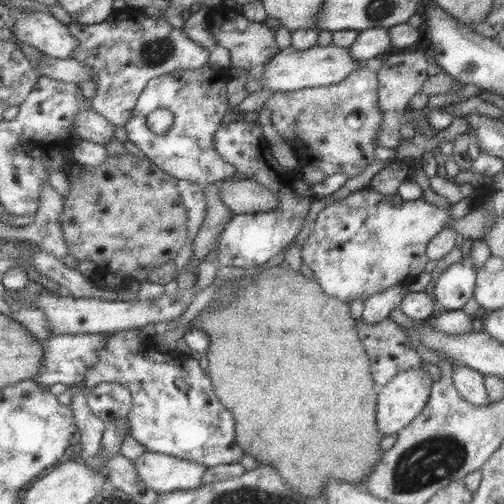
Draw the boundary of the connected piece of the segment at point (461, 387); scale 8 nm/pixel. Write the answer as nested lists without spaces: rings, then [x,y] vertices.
[[[457,364],[453,369],[452,380],[456,391],[463,400],[475,406],[487,406],[490,403],[484,384],[484,375]]]

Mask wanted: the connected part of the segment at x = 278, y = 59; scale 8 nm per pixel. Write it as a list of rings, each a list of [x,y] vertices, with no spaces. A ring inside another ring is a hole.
[[[330,43],[328,46],[313,46],[307,50],[296,50],[292,47],[281,48],[265,64],[265,70],[261,74],[261,89],[277,92],[295,91],[303,88],[328,86],[345,80],[355,68],[363,65],[350,57],[348,48],[339,48]]]

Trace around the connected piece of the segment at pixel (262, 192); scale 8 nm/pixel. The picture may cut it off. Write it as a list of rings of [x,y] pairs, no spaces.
[[[233,173],[218,183],[218,197],[234,215],[237,213],[265,212],[278,205],[276,196],[251,179]]]

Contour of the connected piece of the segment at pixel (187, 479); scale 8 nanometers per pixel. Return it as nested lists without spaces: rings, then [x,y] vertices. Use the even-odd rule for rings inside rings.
[[[144,450],[131,460],[138,478],[155,493],[199,488],[205,466],[179,458]]]

